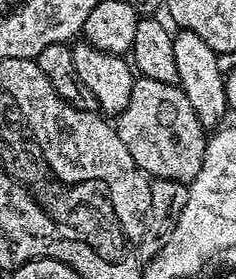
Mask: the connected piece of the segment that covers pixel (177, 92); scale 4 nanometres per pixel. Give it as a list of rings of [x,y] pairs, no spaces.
[[[136,77],[133,92],[129,92],[129,104],[125,104],[123,111],[114,119],[113,125],[117,136],[121,136],[121,144],[129,148],[129,156],[133,156],[144,174],[152,179],[164,178],[189,184],[197,176],[197,172],[201,172],[201,160],[205,160],[208,135],[204,126],[197,120],[197,112],[193,112],[193,104],[189,104],[185,92],[179,89],[176,83]]]

